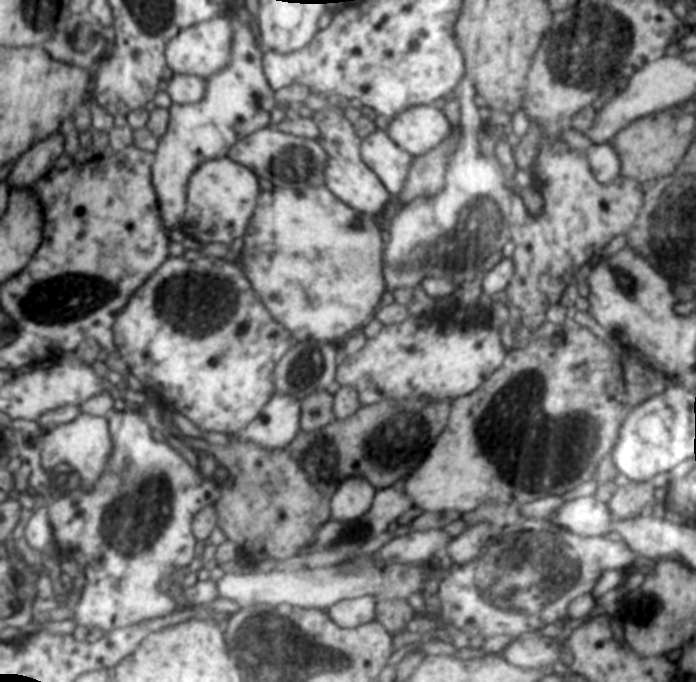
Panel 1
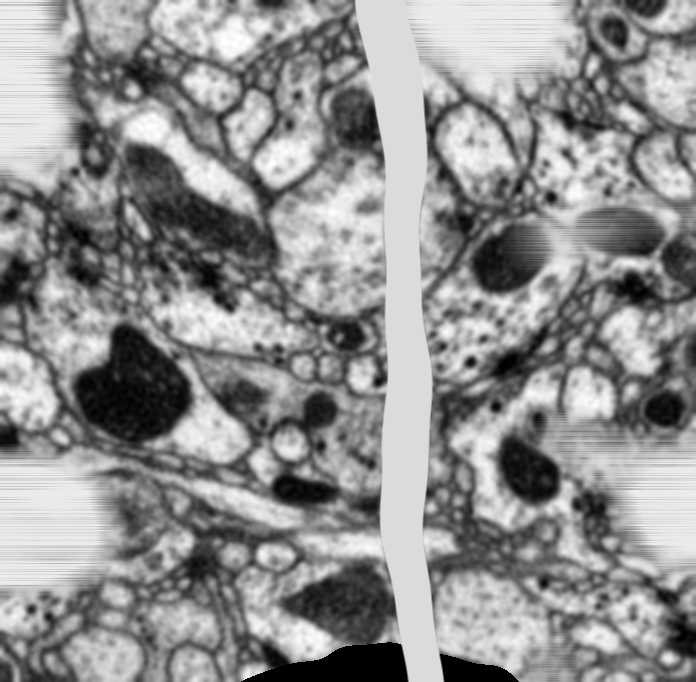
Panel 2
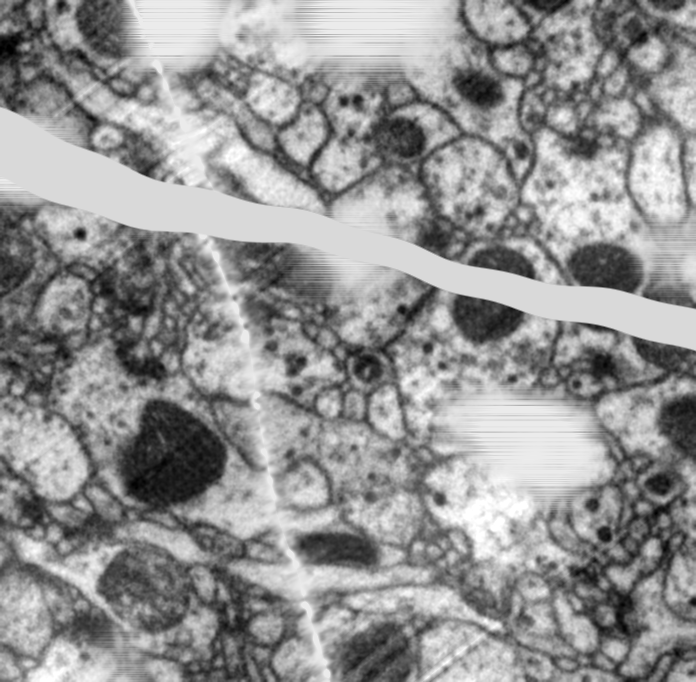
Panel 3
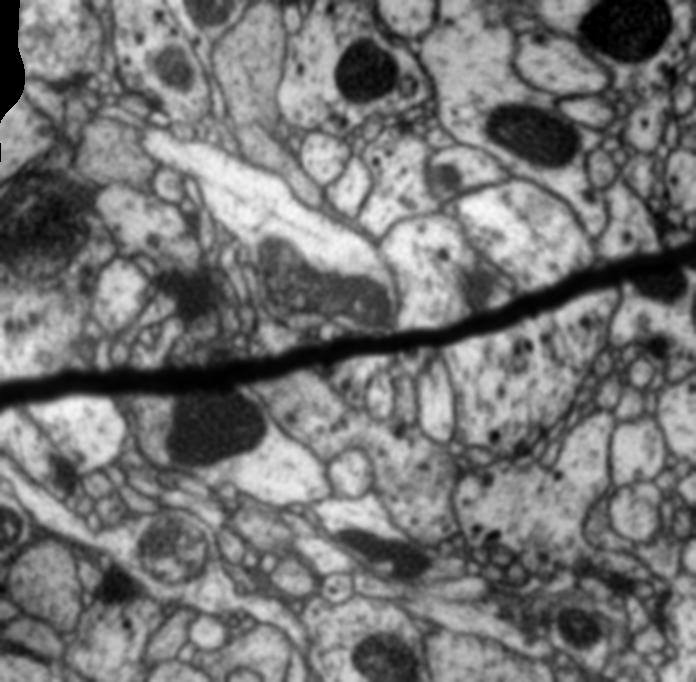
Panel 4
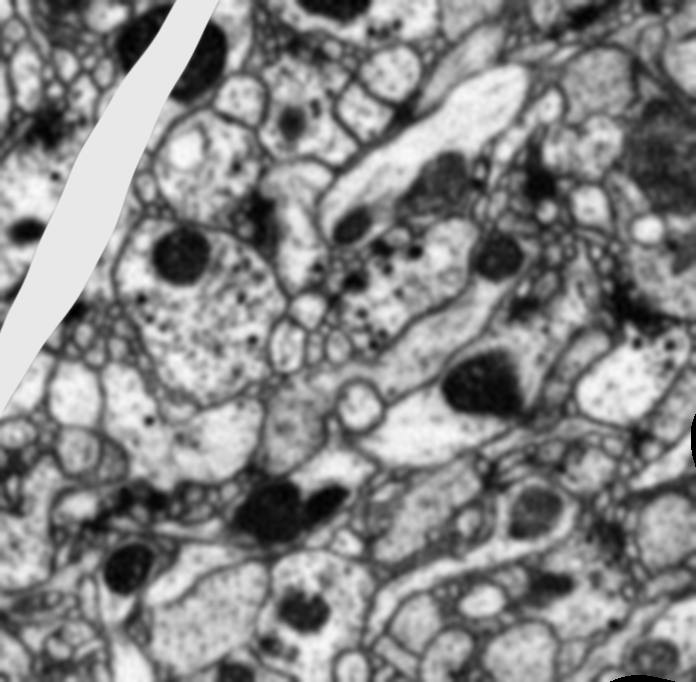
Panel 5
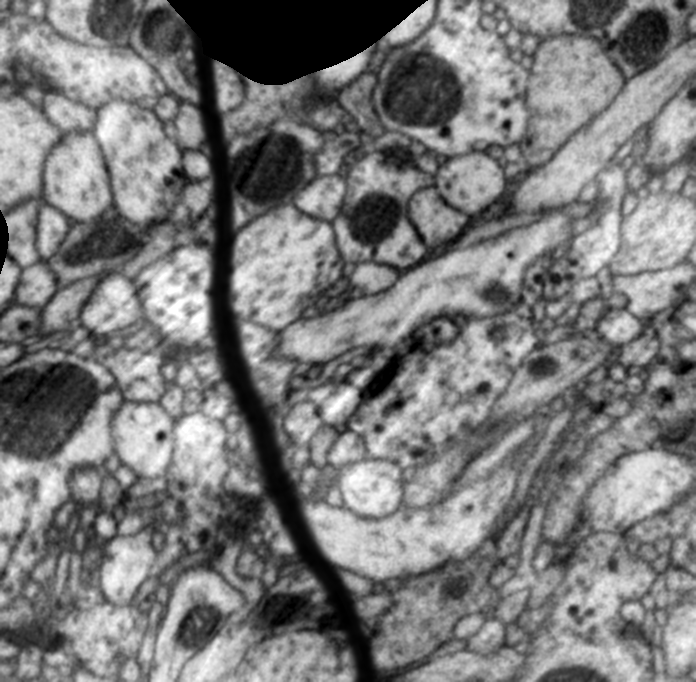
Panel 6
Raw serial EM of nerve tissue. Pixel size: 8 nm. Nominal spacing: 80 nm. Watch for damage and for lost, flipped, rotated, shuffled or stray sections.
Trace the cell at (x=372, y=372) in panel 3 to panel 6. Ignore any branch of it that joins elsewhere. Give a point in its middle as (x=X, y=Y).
(x=338, y=403)

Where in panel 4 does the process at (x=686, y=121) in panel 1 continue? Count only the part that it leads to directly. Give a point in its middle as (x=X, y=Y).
(x=110, y=152)

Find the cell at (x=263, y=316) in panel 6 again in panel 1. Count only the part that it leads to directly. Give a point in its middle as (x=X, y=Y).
(x=222, y=191)

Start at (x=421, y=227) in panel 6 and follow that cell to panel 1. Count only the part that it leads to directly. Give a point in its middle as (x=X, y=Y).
(x=387, y=162)

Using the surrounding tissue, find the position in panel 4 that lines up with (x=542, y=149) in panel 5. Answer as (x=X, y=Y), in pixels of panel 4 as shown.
(x=182, y=235)

